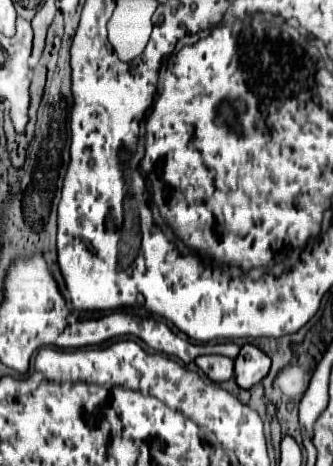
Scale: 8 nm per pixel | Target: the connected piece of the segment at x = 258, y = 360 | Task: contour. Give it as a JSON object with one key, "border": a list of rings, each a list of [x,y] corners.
{"border":[[[243,345],[239,357],[235,359],[235,373],[237,385],[243,389],[251,389],[257,385],[271,367],[271,359],[255,345]]]}

